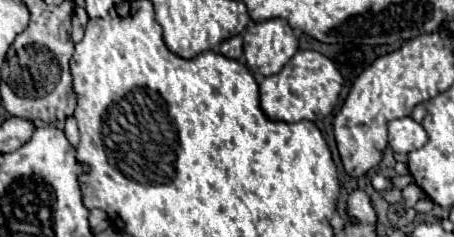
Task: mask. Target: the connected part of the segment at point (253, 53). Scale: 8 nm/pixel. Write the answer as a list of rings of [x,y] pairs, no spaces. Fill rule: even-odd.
[[[280,18],[248,26],[242,40],[248,68],[262,76],[278,74],[298,50],[290,24]]]

